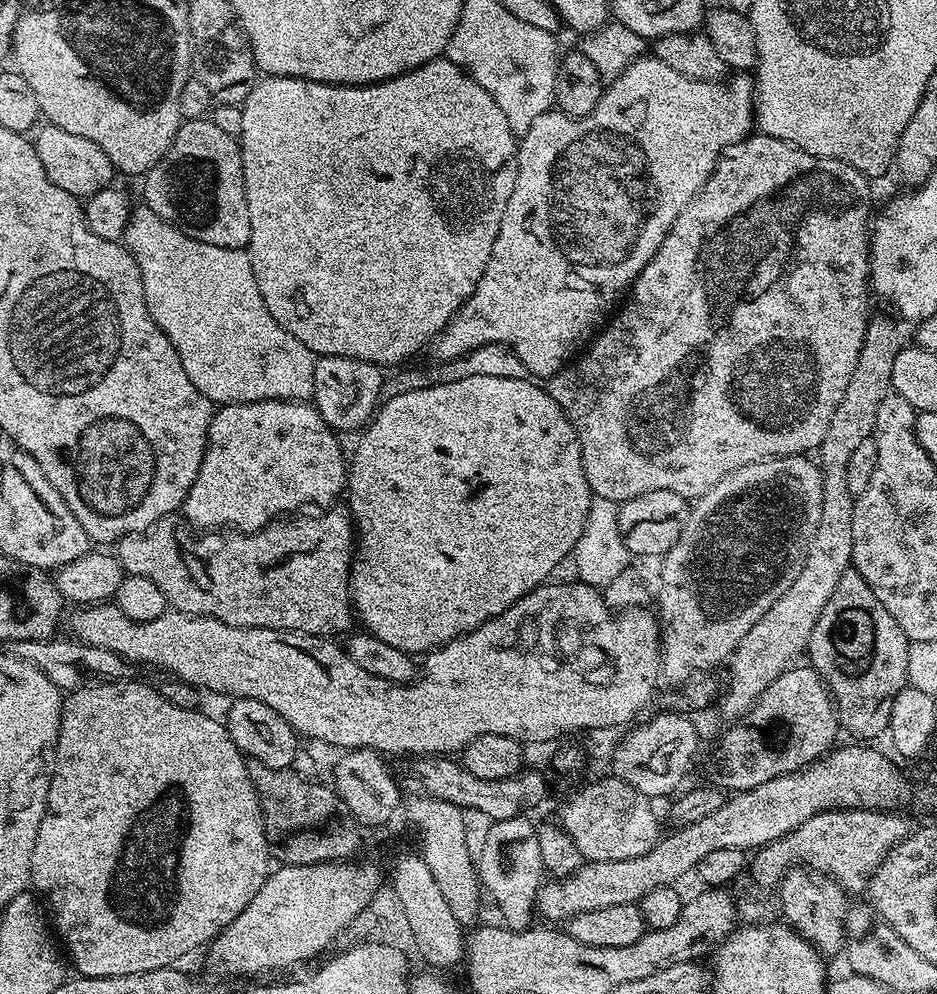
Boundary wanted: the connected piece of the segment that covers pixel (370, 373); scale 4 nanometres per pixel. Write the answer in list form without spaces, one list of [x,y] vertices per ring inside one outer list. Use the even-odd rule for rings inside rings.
[[[322,356],[317,359],[312,400],[323,420],[337,433],[355,433],[371,421],[384,391],[386,376],[380,372],[383,372],[381,365],[345,356]]]

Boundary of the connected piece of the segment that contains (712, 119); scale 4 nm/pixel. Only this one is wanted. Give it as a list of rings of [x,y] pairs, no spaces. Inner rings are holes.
[[[645,54],[627,64],[620,75],[605,87],[598,106],[594,106],[590,114],[582,117],[567,116],[565,112],[549,110],[534,119],[534,124],[518,140],[514,157],[516,181],[504,207],[502,222],[498,226],[498,238],[494,238],[494,250],[490,254],[490,262],[486,262],[486,270],[482,270],[482,278],[474,294],[470,294],[468,301],[456,311],[452,321],[436,337],[434,349],[436,348],[437,361],[457,360],[459,356],[464,356],[483,344],[504,344],[511,348],[514,354],[518,354],[518,358],[533,377],[555,376],[564,369],[564,365],[605,327],[618,301],[631,289],[636,276],[647,266],[650,258],[654,258],[670,226],[674,226],[678,214],[682,214],[684,207],[702,190],[702,186],[710,178],[721,156],[735,149],[740,141],[748,139],[754,128],[755,102],[756,86],[751,75],[732,74],[723,82],[695,80],[678,74],[678,70],[666,66],[666,62],[662,62],[657,56]]]

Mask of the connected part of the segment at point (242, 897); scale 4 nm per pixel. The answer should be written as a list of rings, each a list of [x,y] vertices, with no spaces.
[[[135,678],[97,682],[91,686],[80,688],[76,692],[67,693],[60,709],[60,733],[56,739],[56,756],[52,760],[52,777],[48,783],[48,801],[44,807],[44,817],[38,826],[38,838],[34,838],[34,854],[30,858],[30,884],[46,901],[47,907],[50,909],[51,919],[54,921],[55,935],[58,937],[59,943],[64,948],[65,946],[68,947],[69,954],[76,959],[77,973],[80,976],[110,978],[111,976],[142,974],[143,972],[158,970],[159,968],[170,968],[177,962],[180,962],[176,960],[190,955],[191,952],[198,951],[203,944],[204,947],[211,945],[212,941],[219,936],[220,931],[226,926],[230,926],[230,922],[234,922],[234,918],[238,918],[238,914],[242,914],[242,910],[246,910],[246,906],[250,906],[254,894],[258,894],[258,890],[267,882],[270,875],[270,867],[268,868],[270,841],[268,839],[268,831],[264,829],[264,822],[264,811],[260,808],[260,799],[250,782],[248,760],[244,753],[240,751],[240,747],[230,738],[227,723],[220,721],[219,724],[214,717],[207,716],[204,710],[182,710],[182,706],[173,706],[172,703],[166,702],[166,698],[162,698],[159,687],[152,685],[151,688],[150,685],[143,684],[142,681],[135,680]]]

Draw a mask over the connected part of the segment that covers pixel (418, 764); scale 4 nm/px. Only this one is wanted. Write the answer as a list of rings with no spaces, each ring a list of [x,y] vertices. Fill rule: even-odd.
[[[448,754],[435,756],[417,756],[408,758],[404,764],[404,776],[423,795],[432,796],[435,800],[450,802],[461,810],[473,808],[481,812],[488,822],[512,822],[523,812],[536,808],[548,796],[548,780],[540,772],[521,770],[515,776],[501,780],[476,778],[470,770],[463,767],[459,759]]]

